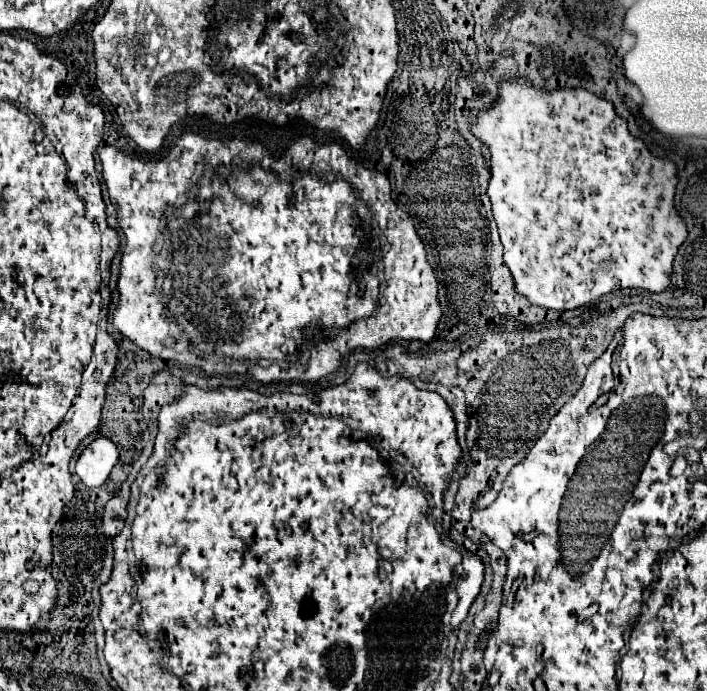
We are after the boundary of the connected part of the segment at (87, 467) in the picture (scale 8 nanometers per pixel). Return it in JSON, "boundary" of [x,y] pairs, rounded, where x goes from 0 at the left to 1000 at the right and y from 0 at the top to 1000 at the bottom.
{"boundary":[[[134,634],[112,660],[106,683],[126,706],[143,703],[168,663],[165,645],[154,634]]]}

